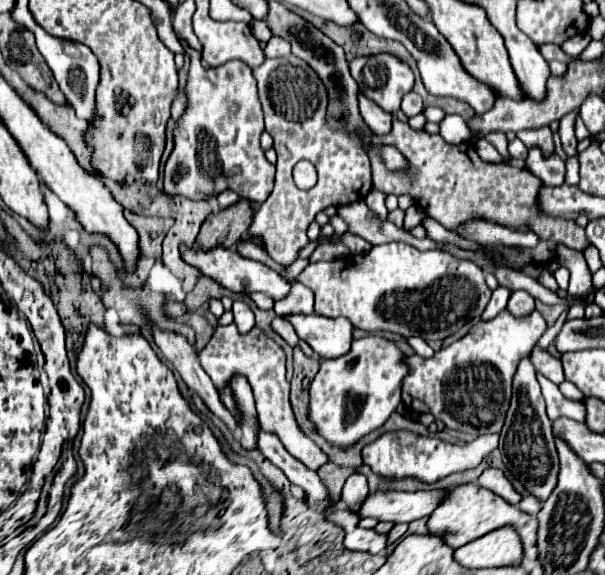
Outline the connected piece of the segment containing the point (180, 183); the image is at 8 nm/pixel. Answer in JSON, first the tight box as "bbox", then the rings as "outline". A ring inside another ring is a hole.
{"bbox":[165,43,275,205],"outline":[[[185,43],[183,47],[187,55],[191,55],[189,83],[187,83],[189,109],[181,117],[175,129],[175,149],[165,165],[165,193],[183,195],[189,199],[207,199],[215,197],[225,189],[231,189],[239,197],[245,197],[261,205],[273,191],[275,165],[271,165],[265,159],[265,153],[259,145],[259,135],[263,131],[263,111],[257,97],[257,81],[253,77],[253,71],[243,61],[229,61],[221,67],[205,69],[201,65],[201,55],[189,49]]]}

